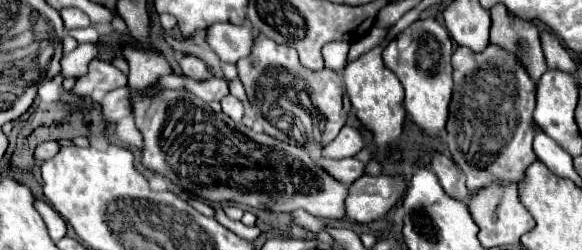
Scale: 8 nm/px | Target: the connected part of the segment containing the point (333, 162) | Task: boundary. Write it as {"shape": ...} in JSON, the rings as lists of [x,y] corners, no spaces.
{"shape":[[[318,157],[316,159],[318,165],[322,169],[326,169],[326,173],[330,173],[334,179],[346,183],[346,185],[352,185],[352,181],[356,181],[358,177],[364,175],[364,169],[366,169],[366,163],[358,161],[358,159],[324,159],[324,157]]]}

